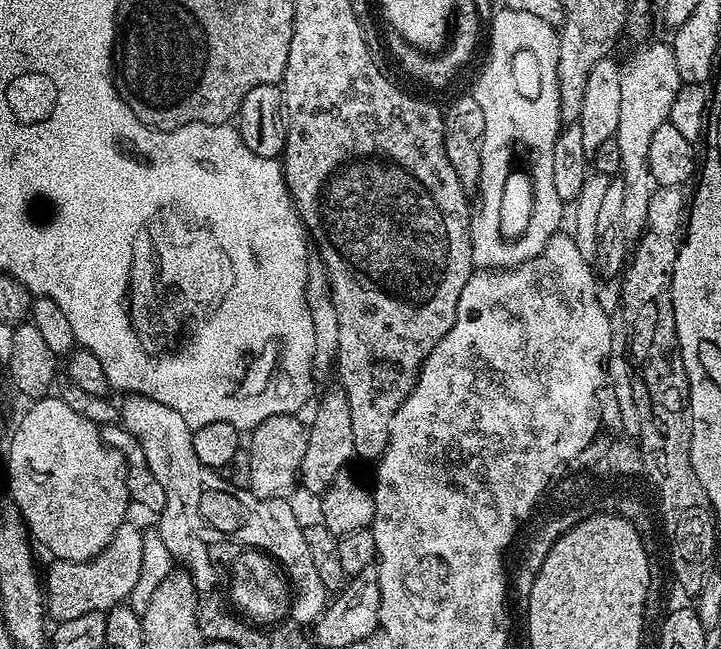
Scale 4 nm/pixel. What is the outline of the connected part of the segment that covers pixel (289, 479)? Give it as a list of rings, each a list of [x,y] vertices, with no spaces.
[[[299,415],[266,418],[257,428],[251,429],[252,441],[247,441],[248,481],[247,487],[260,500],[288,500],[298,487],[302,458],[306,454],[308,429]]]

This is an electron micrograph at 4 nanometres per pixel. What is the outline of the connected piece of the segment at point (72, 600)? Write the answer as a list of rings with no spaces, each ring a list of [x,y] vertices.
[[[126,522],[109,542],[108,549],[100,552],[93,560],[70,562],[53,559],[48,568],[48,580],[46,576],[47,607],[60,612],[60,620],[69,620],[87,612],[107,613],[109,608],[123,605],[142,571],[143,541],[144,532],[136,529],[132,522]]]

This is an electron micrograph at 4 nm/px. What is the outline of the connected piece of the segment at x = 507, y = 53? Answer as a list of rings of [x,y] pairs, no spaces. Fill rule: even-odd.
[[[501,7],[499,11],[492,20],[492,53],[488,56],[488,65],[470,90],[485,116],[481,169],[476,187],[479,206],[477,210],[475,207],[469,219],[472,263],[482,270],[516,268],[523,260],[537,256],[548,239],[561,231],[563,224],[560,223],[564,220],[566,208],[565,201],[558,198],[558,190],[554,186],[554,142],[560,136],[562,127],[559,86],[553,72],[556,49],[552,46],[544,48],[544,36],[536,32],[545,27],[542,18],[534,18],[534,14],[522,14],[522,10],[506,7]],[[535,84],[534,99],[520,92],[520,88],[532,88]],[[522,140],[532,147],[528,160],[532,163],[530,175],[534,206],[523,234],[505,238],[501,230],[502,191],[506,178],[514,168],[514,146]]]

